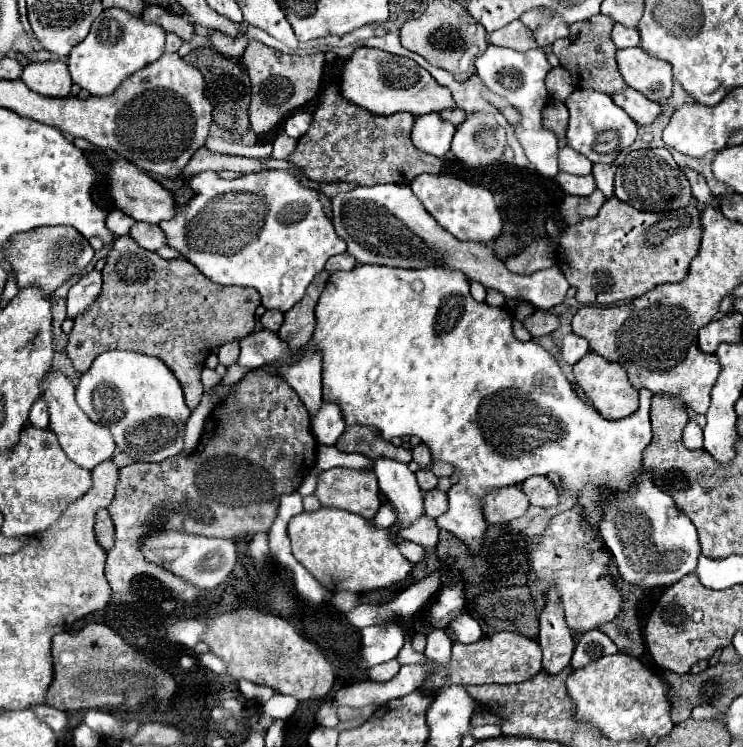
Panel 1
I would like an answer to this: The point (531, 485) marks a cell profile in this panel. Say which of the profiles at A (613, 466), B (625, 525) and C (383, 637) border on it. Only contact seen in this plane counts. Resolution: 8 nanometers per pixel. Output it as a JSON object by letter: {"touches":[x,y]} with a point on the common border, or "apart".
{"A":{"touches":[534,475]},"B":"apart","C":"apart"}

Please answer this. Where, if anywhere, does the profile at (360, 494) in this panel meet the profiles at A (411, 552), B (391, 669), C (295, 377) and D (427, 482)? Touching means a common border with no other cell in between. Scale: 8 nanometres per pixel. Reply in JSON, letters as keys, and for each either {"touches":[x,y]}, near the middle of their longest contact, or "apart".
{"A":"apart","B":"apart","C":"apart","D":"apart"}

